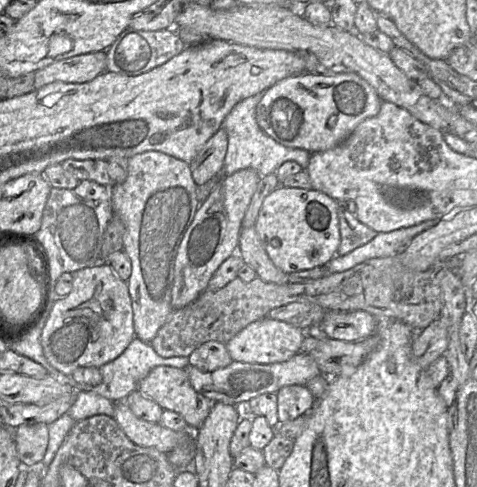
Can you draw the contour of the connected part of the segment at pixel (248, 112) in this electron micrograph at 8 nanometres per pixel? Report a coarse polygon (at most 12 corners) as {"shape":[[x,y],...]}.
{"shape":[[262,93],[239,101],[220,127],[228,135],[222,174],[263,177],[286,161],[305,170],[311,153],[286,147],[256,121]]}

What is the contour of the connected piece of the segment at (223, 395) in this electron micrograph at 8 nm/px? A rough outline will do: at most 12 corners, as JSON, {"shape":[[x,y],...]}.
{"shape":[[309,353],[284,362],[234,361],[213,372],[189,364],[194,390],[243,408],[304,385],[321,371]]}

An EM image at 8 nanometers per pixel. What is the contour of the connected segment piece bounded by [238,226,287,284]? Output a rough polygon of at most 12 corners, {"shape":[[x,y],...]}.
{"shape":[[255,226],[241,229],[238,253],[262,280],[287,284]]}

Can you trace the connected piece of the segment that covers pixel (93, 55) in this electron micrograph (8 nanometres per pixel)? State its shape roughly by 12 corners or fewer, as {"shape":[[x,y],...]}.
{"shape":[[105,50],[62,59],[35,71],[35,88],[83,83],[107,70]]}

